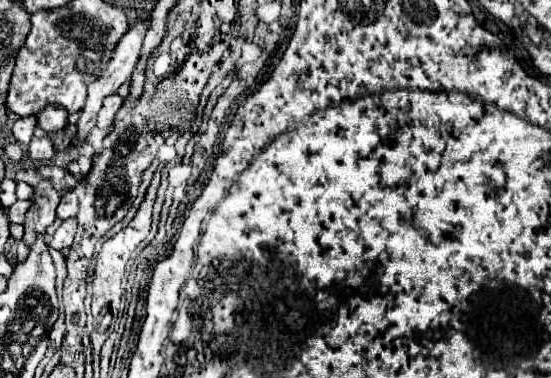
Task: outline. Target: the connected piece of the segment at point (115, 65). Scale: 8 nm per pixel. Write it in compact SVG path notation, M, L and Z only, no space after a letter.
M139 18L129 28L129 32L115 46L115 50L113 50L115 54L109 62L109 68L89 86L89 96L81 110L81 118L77 122L77 130L79 130L77 142L85 140L89 136L89 132L95 128L97 112L101 110L103 98L107 98L107 94L115 94L125 82L129 82L131 72L139 60L139 52L141 52L143 38L147 34L147 26L149 26L149 20Z

